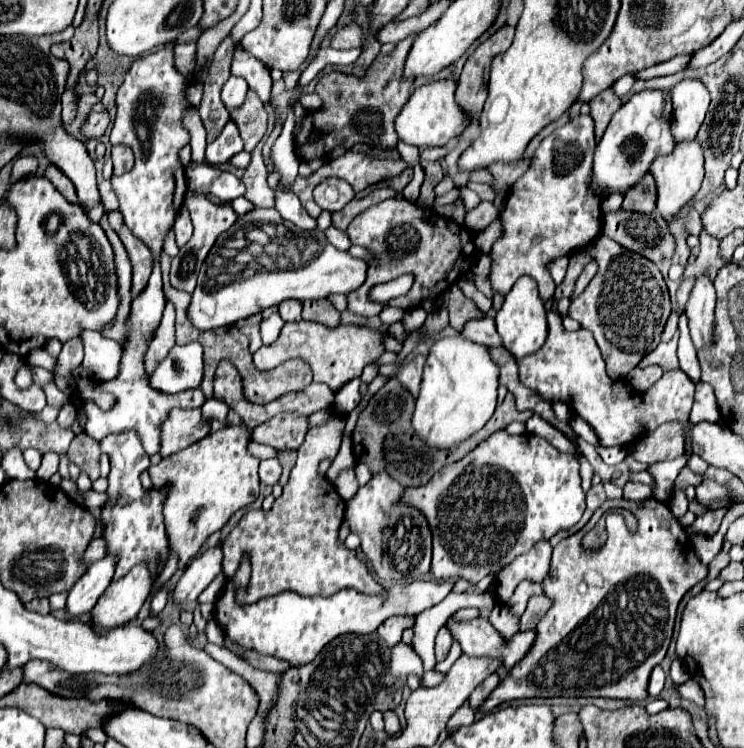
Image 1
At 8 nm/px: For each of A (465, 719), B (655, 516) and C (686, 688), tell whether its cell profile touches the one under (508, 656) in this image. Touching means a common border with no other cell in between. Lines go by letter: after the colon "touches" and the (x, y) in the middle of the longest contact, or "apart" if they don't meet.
A: apart
B: touches (528, 652)
C: apart

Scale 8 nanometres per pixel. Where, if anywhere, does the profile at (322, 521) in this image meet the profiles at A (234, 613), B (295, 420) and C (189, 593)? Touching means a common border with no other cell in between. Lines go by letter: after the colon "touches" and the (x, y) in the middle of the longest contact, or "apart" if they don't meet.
A: touches (289, 589)
B: touches (303, 439)
C: touches (222, 556)

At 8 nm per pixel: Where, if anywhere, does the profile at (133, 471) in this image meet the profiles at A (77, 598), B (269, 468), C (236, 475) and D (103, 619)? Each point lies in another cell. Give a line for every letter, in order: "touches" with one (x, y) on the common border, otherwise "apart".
A: touches (114, 565)
B: apart
C: touches (163, 513)
D: touches (135, 566)

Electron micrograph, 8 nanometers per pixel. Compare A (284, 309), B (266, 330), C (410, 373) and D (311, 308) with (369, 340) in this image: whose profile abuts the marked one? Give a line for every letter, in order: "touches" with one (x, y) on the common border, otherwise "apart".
A: touches (293, 321)
B: touches (277, 335)
C: apart
D: touches (321, 322)

